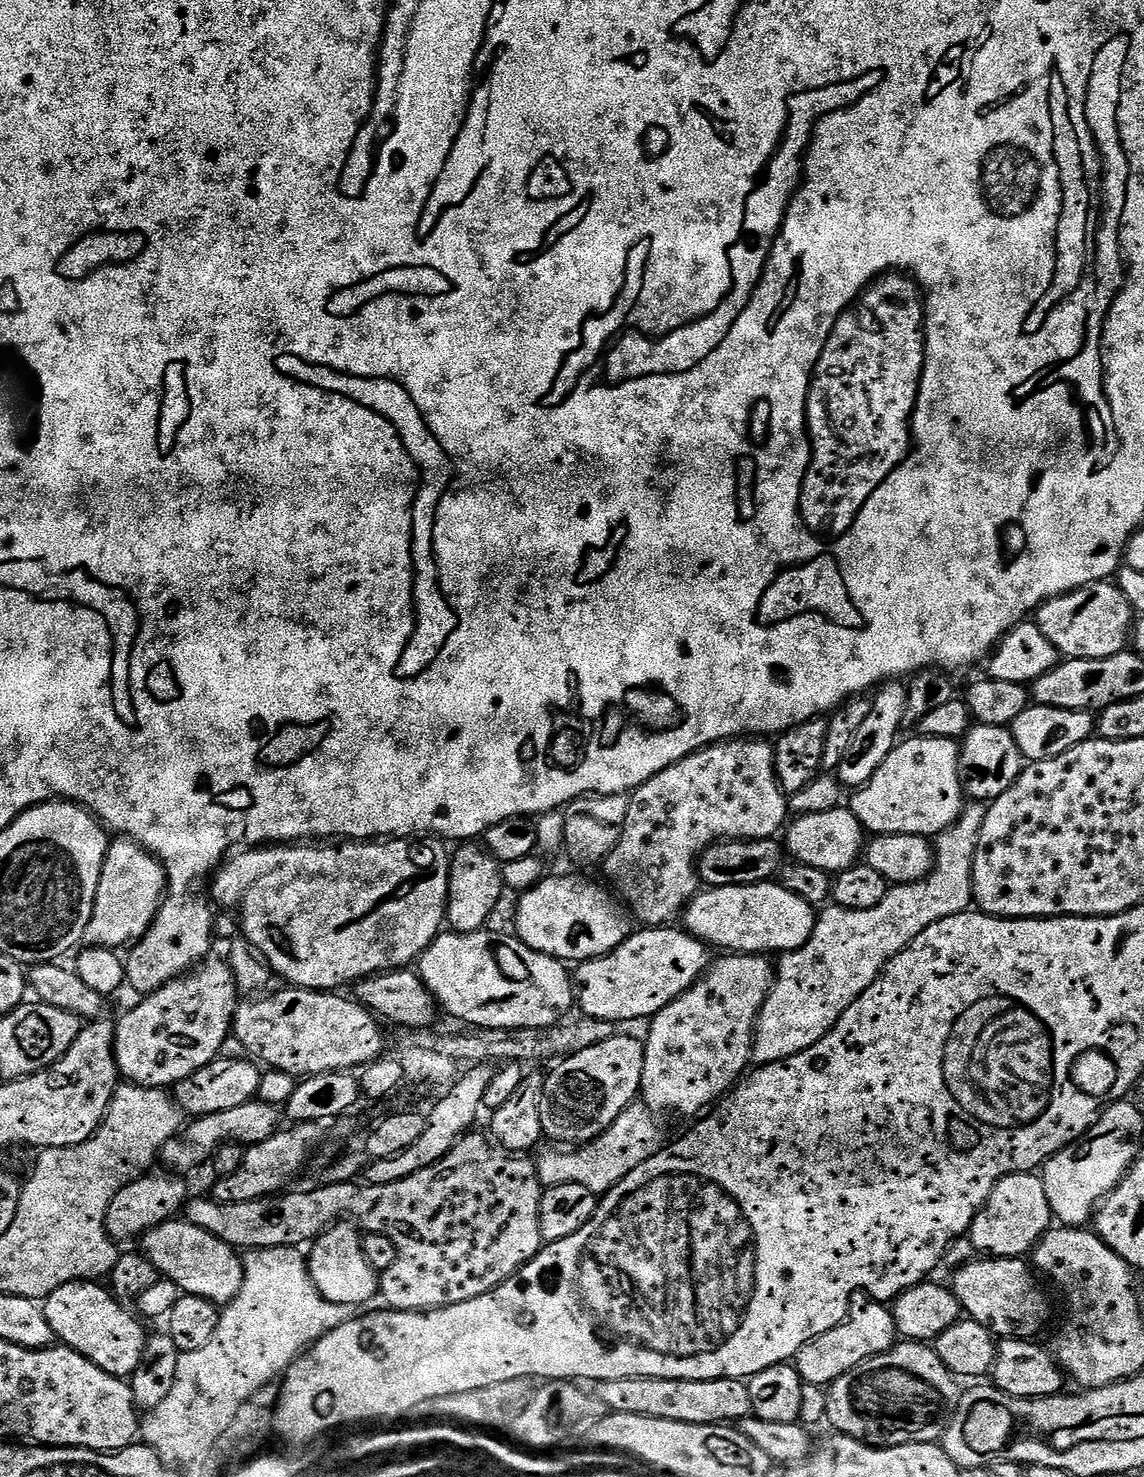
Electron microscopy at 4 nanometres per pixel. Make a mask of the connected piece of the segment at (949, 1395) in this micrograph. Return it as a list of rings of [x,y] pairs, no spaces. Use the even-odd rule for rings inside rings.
[[[900,1342],[895,1348],[891,1348],[889,1352],[878,1354],[869,1360],[863,1360],[857,1368],[850,1370],[846,1374],[842,1374],[842,1378],[830,1385],[827,1389],[828,1395],[828,1411],[827,1423],[832,1423],[837,1433],[841,1436],[849,1436],[855,1440],[861,1440],[863,1444],[874,1448],[893,1448],[894,1446],[906,1446],[907,1444],[935,1444],[943,1437],[948,1424],[952,1421],[952,1415],[956,1412],[956,1407],[962,1395],[961,1381],[952,1375],[952,1371],[942,1362],[942,1358],[938,1358],[935,1347],[929,1346],[924,1342]]]

